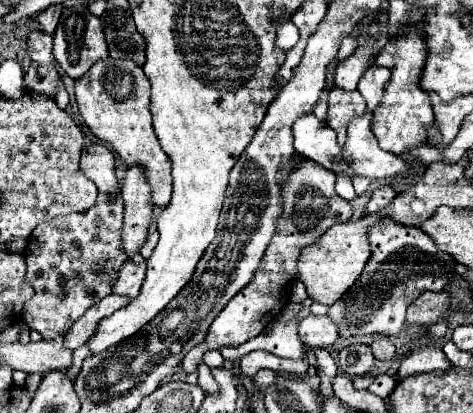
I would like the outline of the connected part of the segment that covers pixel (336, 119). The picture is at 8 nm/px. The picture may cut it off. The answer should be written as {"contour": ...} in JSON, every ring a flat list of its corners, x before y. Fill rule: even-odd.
{"contour":[[332,88,328,96,328,120,326,124,336,130,338,144,344,144,346,138,346,126,354,116,360,116,360,112,366,110,366,102,362,96,354,92,346,92,340,88]]}

